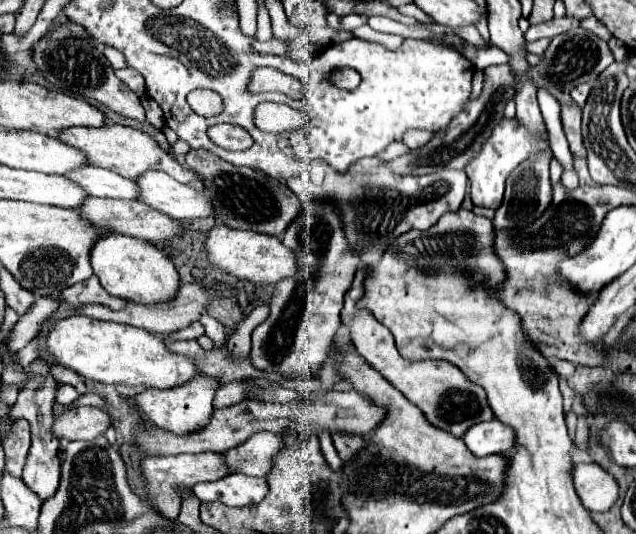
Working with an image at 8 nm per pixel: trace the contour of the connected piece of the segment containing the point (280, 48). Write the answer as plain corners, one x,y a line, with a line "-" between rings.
270,40
270,42
254,42
252,44
254,46
254,50
256,52
260,52
260,54
284,54
284,50
286,50
286,46
284,46
284,42
280,42
280,40

